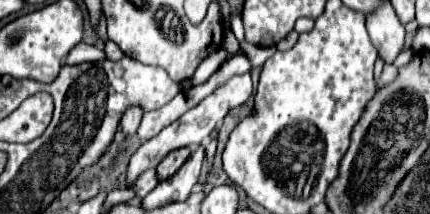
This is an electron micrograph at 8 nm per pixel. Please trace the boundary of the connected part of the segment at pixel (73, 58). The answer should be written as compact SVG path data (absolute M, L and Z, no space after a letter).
M84 42L76 44L76 48L72 48L72 52L68 52L68 58L66 58L66 64L80 64L80 62L96 62L96 60L102 60L104 58L104 52L94 48L94 46L88 46Z

